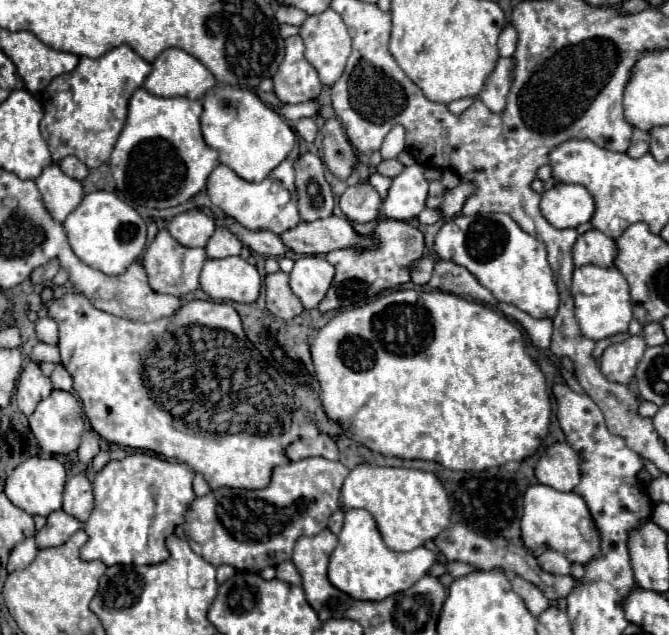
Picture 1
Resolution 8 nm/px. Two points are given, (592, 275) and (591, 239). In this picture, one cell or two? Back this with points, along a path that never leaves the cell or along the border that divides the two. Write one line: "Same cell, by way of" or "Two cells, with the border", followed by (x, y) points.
Two cells, with the border (575, 267), (585, 266), (588, 264), (595, 264), (601, 266), (602, 268), (615, 267)

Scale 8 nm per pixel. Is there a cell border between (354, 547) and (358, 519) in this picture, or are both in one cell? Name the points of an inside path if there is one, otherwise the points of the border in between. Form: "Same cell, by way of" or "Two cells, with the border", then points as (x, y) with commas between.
Same cell, by way of (354, 527)

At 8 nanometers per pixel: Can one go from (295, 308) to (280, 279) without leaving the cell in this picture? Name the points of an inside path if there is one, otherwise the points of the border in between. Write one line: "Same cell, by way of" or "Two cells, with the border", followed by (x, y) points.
Same cell, by way of (284, 294)

